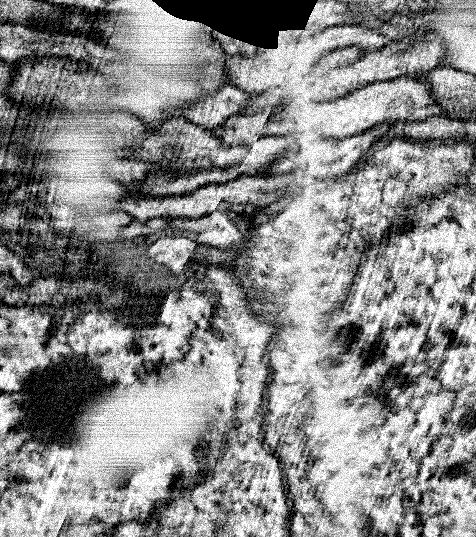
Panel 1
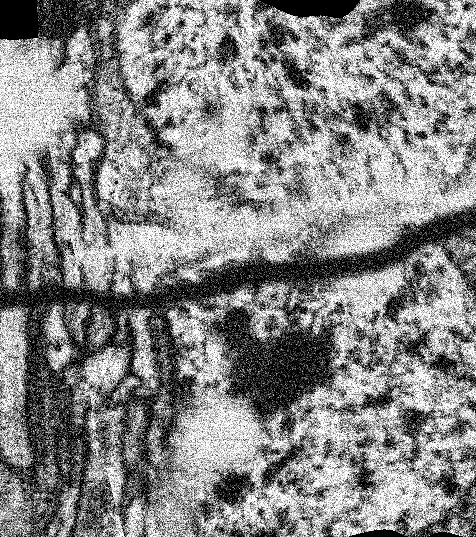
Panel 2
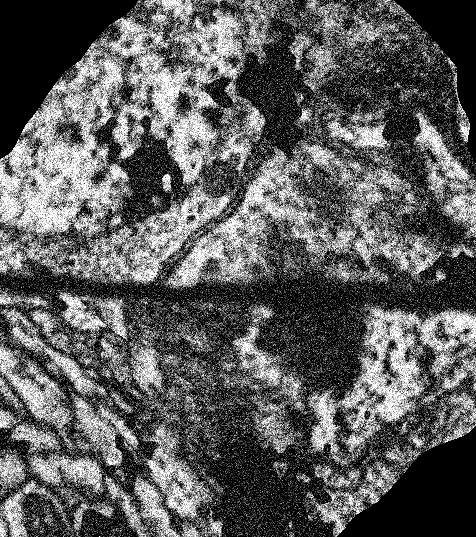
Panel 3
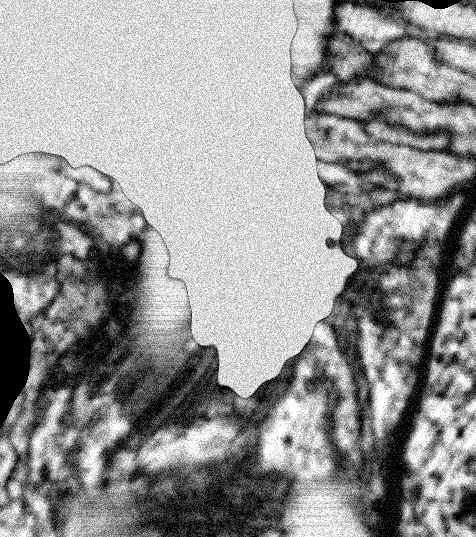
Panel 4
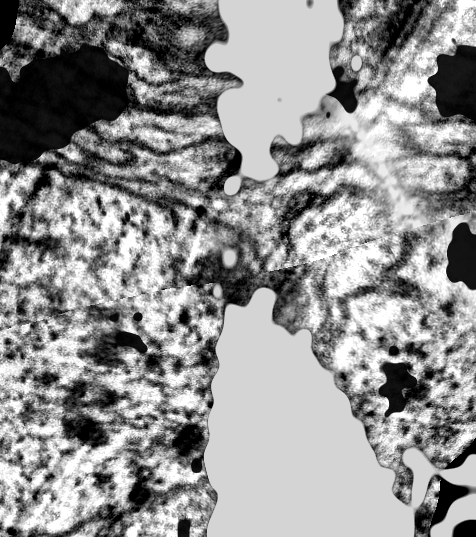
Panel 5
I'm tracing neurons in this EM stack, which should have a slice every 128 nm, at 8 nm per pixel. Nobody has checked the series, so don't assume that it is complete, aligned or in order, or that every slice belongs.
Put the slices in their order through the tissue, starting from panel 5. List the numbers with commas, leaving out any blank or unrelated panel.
5, 2, 1, 3, 4

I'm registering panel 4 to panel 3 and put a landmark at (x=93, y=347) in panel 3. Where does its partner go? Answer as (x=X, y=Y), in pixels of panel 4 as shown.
(x=341, y=193)

